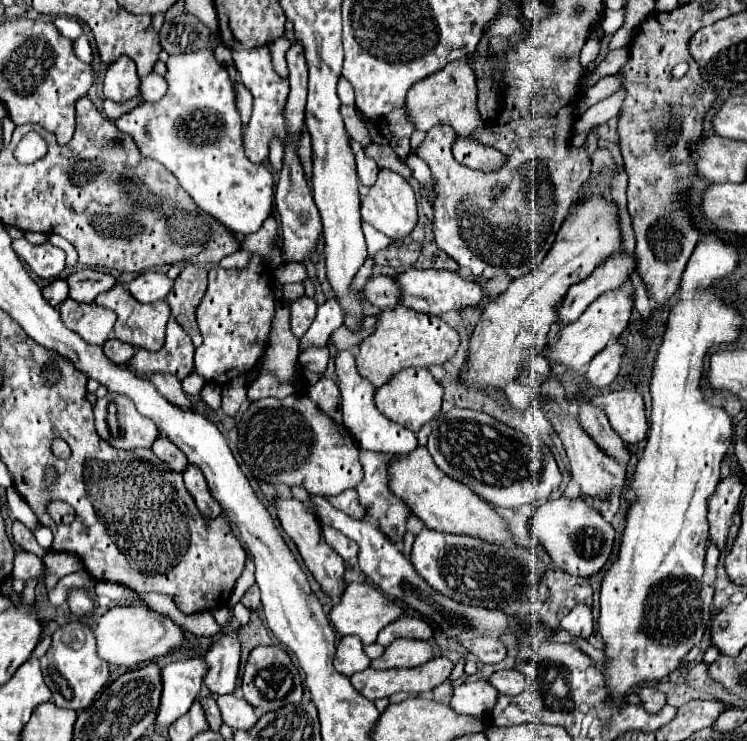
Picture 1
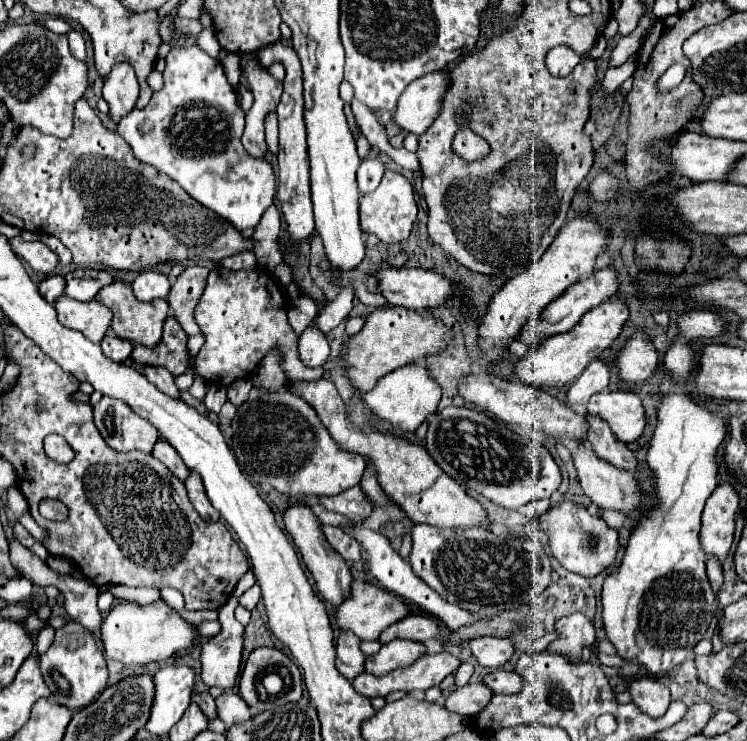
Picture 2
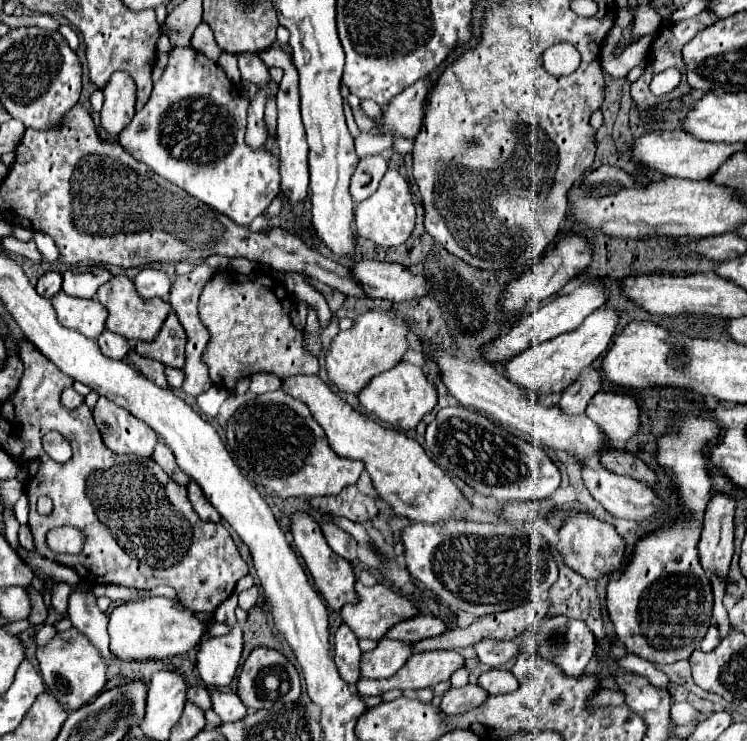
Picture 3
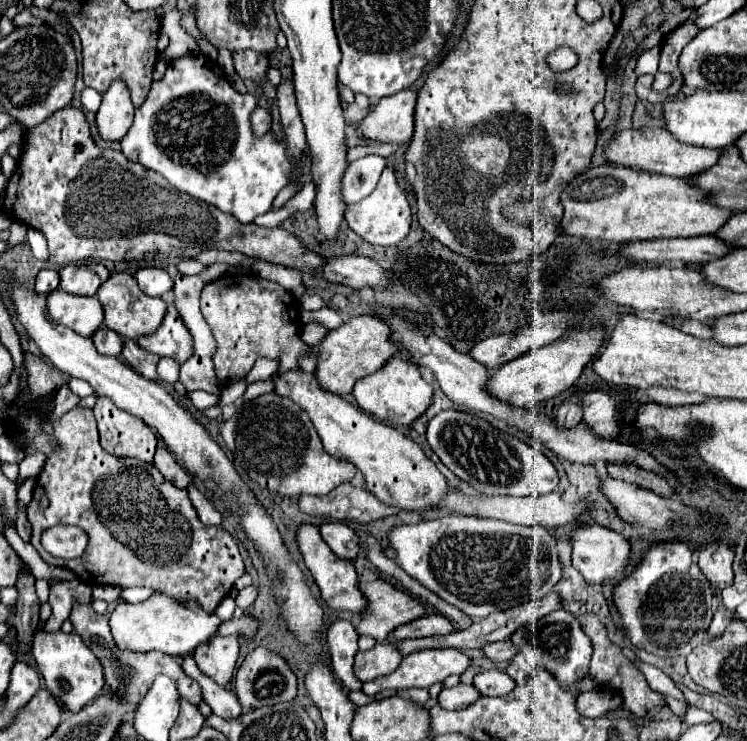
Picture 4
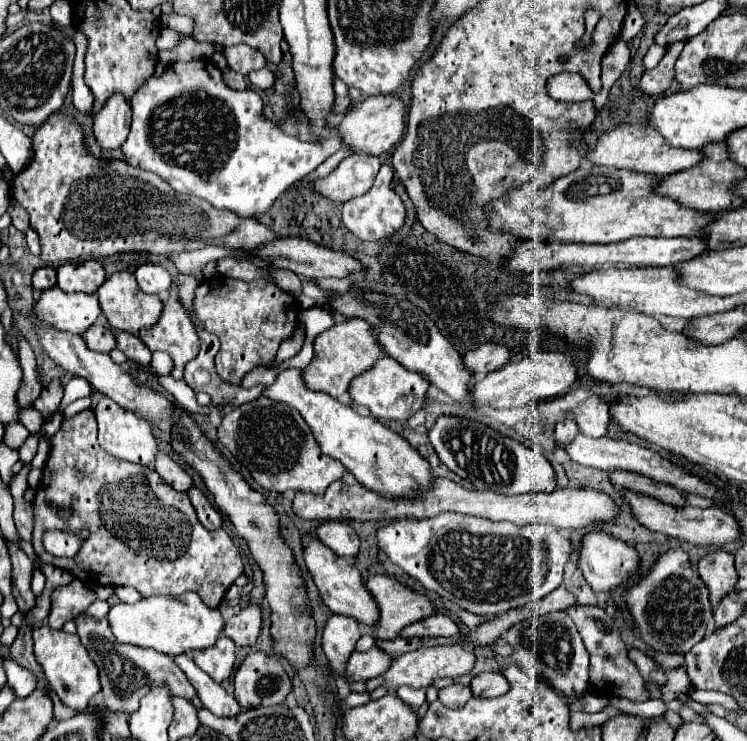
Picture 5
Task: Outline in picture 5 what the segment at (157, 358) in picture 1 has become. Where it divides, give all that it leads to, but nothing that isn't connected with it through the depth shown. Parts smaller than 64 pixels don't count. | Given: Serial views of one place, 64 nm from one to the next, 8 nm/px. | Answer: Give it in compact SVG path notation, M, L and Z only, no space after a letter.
M176 288L170 290L170 300L164 304L160 322L154 328L142 330L138 336L152 352L160 350L172 356L174 360L172 376L176 378L182 378L182 370L186 362L190 362L196 356L200 344L196 336L196 328L178 300Z

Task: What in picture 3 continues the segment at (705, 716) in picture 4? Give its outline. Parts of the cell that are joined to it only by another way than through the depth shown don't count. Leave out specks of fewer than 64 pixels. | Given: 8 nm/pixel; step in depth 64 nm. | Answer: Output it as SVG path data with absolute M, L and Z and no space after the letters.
M674 702L672 708L670 708L670 716L672 716L672 722L674 722L674 724L686 724L686 720L688 720L688 722L690 722L692 718L696 720L696 716L698 716L698 720L704 718L704 716L702 716L696 708L692 708L688 702Z

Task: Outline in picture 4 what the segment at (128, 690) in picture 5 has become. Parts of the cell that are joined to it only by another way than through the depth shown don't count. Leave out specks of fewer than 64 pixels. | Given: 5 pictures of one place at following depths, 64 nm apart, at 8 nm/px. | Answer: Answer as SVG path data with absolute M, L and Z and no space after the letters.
M76 604L70 612L70 622L74 626L74 632L82 636L82 640L88 644L88 648L92 648L92 652L98 656L98 660L102 662L104 668L104 676L106 676L106 684L110 686L112 692L118 692L122 698L126 698L128 702L140 702L144 698L144 694L148 692L148 688L152 686L154 678L158 674L166 674L170 678L174 678L178 682L178 690L180 696L186 698L190 704L198 706L202 702L202 692L200 692L200 684L196 684L196 680L188 678L182 670L182 666L178 664L178 660L174 660L168 654L162 652L146 652L146 654L138 654L138 652L120 652L112 640L110 634L110 626L108 626L108 616L106 614L98 614L92 610L90 604Z

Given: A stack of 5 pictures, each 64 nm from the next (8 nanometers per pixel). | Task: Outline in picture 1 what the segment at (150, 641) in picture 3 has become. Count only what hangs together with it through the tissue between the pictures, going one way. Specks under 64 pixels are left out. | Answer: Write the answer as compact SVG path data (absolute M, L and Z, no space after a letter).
M114 606L108 608L94 624L94 638L98 656L108 664L138 668L154 658L168 654L172 648L182 644L182 628L178 628L170 618L158 614L156 610L146 610L144 606Z

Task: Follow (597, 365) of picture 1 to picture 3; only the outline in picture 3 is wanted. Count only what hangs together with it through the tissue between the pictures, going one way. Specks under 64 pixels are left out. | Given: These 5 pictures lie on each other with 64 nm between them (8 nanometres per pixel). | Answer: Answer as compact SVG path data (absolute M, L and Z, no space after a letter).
M588 368L572 386L566 388L560 408L566 414L584 414L588 400L602 388L602 374L598 368Z

